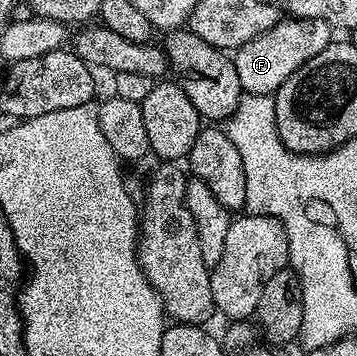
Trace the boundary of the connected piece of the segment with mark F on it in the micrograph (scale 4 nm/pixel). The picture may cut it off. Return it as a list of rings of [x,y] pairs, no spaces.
[[[289,16],[280,19],[257,38],[243,43],[234,51],[232,59],[242,91],[255,96],[274,95],[301,65],[332,43],[331,32],[333,33],[332,25],[325,19],[301,19]]]

